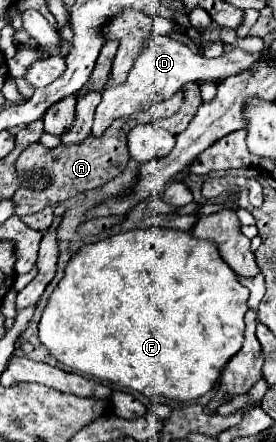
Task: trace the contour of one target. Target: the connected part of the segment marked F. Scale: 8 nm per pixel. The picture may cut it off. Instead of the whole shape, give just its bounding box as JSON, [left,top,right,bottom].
[38,228,248,402]

